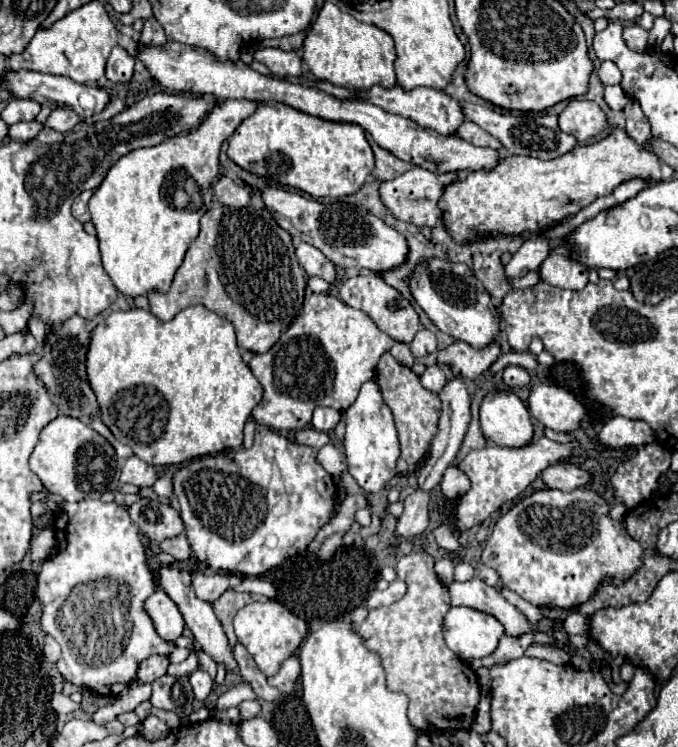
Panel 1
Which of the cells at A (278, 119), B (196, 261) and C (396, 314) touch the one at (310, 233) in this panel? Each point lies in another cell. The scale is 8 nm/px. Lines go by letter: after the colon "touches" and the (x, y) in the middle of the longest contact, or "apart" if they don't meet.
A: touches (304, 193)
B: touches (266, 207)
C: touches (373, 272)

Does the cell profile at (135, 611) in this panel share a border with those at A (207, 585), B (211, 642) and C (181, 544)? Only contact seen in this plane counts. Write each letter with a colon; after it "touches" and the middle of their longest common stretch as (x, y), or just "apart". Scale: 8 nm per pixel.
A: apart
B: touches (145, 560)
C: apart

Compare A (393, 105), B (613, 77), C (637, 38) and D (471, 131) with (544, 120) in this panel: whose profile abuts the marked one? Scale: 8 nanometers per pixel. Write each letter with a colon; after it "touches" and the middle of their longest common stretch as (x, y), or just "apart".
A: touches (464, 111)
B: apart
C: apart
D: touches (487, 132)

